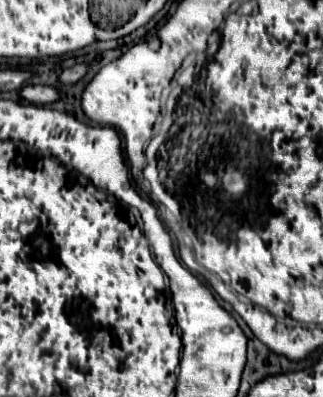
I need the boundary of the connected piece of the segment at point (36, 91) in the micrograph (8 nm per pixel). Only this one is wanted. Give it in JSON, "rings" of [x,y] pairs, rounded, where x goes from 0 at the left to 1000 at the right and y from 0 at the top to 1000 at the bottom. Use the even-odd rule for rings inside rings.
{"rings":[[[74,214],[62,224],[62,244],[111,259],[111,264],[136,264],[136,259],[161,259],[180,249],[180,229],[167,219],[142,219],[142,214]]]}

